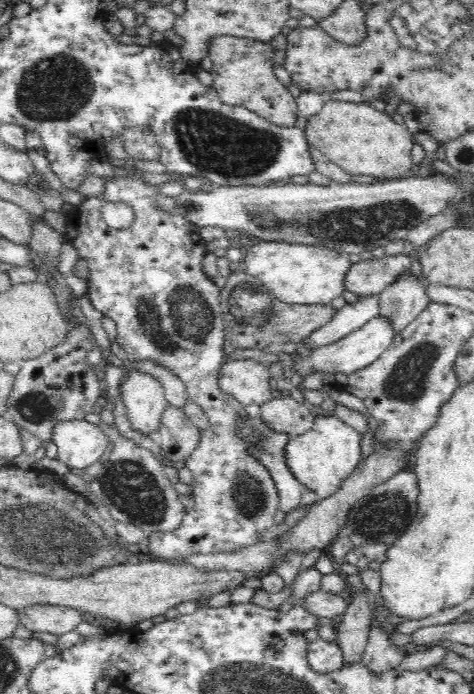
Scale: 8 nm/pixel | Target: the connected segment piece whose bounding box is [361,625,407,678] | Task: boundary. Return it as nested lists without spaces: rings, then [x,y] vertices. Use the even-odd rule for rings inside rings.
[[[372,625],[361,666],[372,676],[380,678],[392,670],[398,670],[406,653],[407,649],[394,645],[379,625]]]

